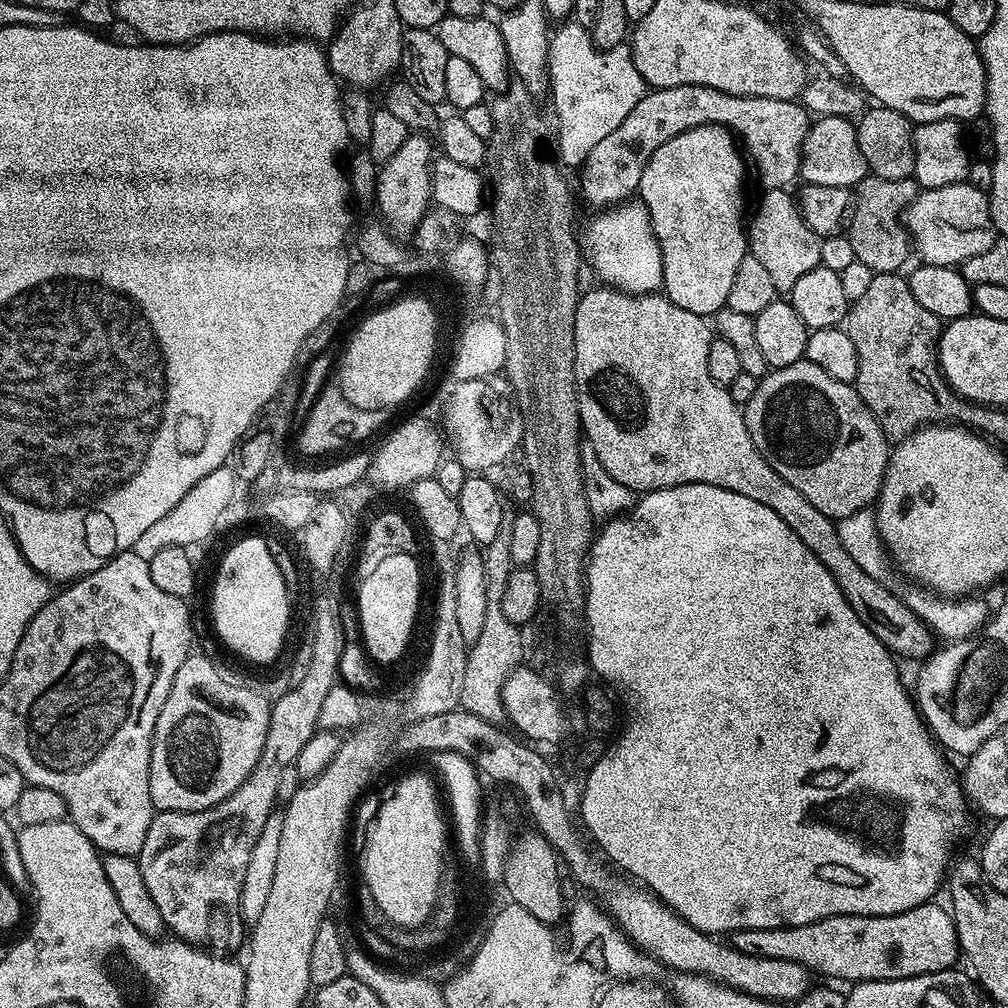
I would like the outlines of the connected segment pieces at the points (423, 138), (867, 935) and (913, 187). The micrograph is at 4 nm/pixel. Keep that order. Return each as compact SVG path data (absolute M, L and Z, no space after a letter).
M409 134L397 153L379 165L376 173L374 204L375 207L380 207L387 227L397 237L404 238L407 232L408 235L415 233L416 227L433 207L432 162L434 153L432 153L432 144L434 148L434 140L431 135Z
M929 902L914 906L914 910L906 910L902 914L894 914L893 916L831 916L830 918L822 918L818 922L810 922L806 926L790 926L789 928L767 928L766 930L738 930L731 933L731 947L737 948L742 954L750 954L751 956L761 956L762 958L778 958L782 962L798 962L798 966L807 968L809 973L820 976L829 976L829 981L840 982L836 980L848 980L847 982L859 982L862 980L893 980L894 978L914 978L922 974L934 974L935 972L946 972L957 967L956 959L961 959L960 943L958 942L958 934L956 927L952 921L952 913L947 907L944 908L937 902Z
M869 174L856 183L850 215L846 221L846 233L848 232L848 244L852 247L851 255L857 260L866 262L866 266L870 266L872 273L899 273L901 271L900 267L907 262L908 252L910 256L910 237L904 227L902 217L905 208L916 199L917 195L918 185L915 179L912 178L907 180L887 180Z

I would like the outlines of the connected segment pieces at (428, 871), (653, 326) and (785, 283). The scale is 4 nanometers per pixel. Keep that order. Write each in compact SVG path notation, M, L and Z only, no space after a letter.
M408 776L396 784L396 789L384 800L376 812L368 837L364 840L364 853L360 856L363 887L373 895L378 910L388 922L402 929L417 928L429 923L433 892L442 887L440 871L444 868L444 820L440 817L440 804L436 801L436 788L424 776Z
M611 286L599 287L592 288L589 292L587 289L576 302L574 378L576 379L576 397L578 398L582 436L590 446L594 446L594 454L598 454L598 462L602 462L606 474L610 474L610 478L614 478L614 482L622 482L622 486L626 486L637 494L657 492L663 488L673 488L683 484L709 484L725 488L734 494L743 494L746 498L754 498L754 502L762 502L762 506L770 506L770 510L774 510L774 514L778 514L778 518L782 518L782 522L786 522L786 526L790 526L790 530L794 530L794 534L798 534L798 538L802 538L802 546L806 546L806 550L810 550L818 558L818 562L822 562L822 566L826 566L826 570L830 570L834 582L838 582L838 586L842 590L846 602L854 610L854 614L858 614L858 618L864 620L868 629L888 647L889 652L900 658L905 656L908 660L916 660L915 662L923 661L931 656L934 651L932 631L905 606L903 599L897 593L895 596L887 588L884 580L870 578L870 574L866 574L862 570L862 566L858 566L858 562L854 562L854 558L850 558L846 546L842 546L842 538L838 538L836 521L826 514L822 514L822 510L817 510L814 502L810 502L805 496L798 494L798 490L794 490L794 486L790 486L790 482L786 482L786 478L782 478L782 474L778 474L778 470L774 470L774 466L770 466L770 462L766 462L766 458L762 458L762 454L758 454L758 446L754 446L754 438L750 438L750 430L746 430L743 407L736 404L734 398L730 398L727 387L714 382L714 378L710 378L710 370L706 370L706 354L710 354L710 342L714 339L713 325L703 316L690 314L690 310L682 310L682 306L674 306L674 302L670 302L668 297L663 294L629 294Z
M770 188L763 193L764 197L756 204L756 213L751 213L746 224L748 251L758 258L758 263L766 270L770 282L774 282L777 294L791 293L794 282L802 278L802 274L810 274L810 270L821 267L821 237L804 221L801 205L791 196L791 191L783 188Z

